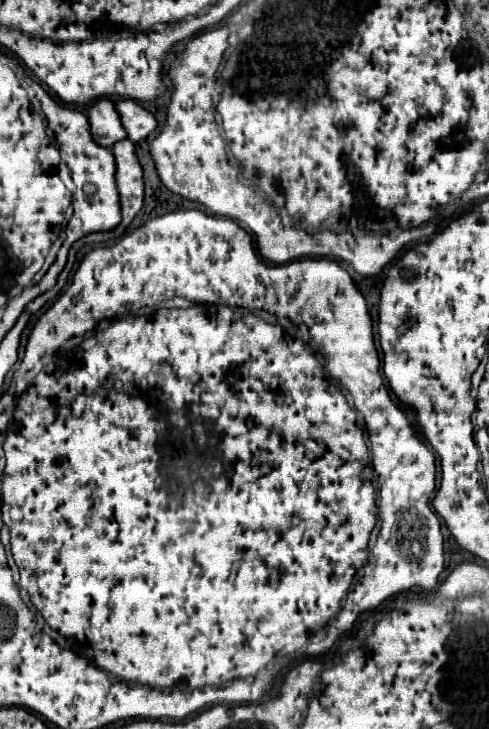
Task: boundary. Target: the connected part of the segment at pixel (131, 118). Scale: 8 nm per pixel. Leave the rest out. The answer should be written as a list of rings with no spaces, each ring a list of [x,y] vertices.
[[[117,99],[115,107],[117,107],[117,113],[121,117],[121,123],[125,127],[129,141],[137,143],[137,141],[145,139],[151,131],[155,131],[155,127],[157,127],[155,117],[149,111],[145,111],[143,107],[139,107],[135,101]]]

